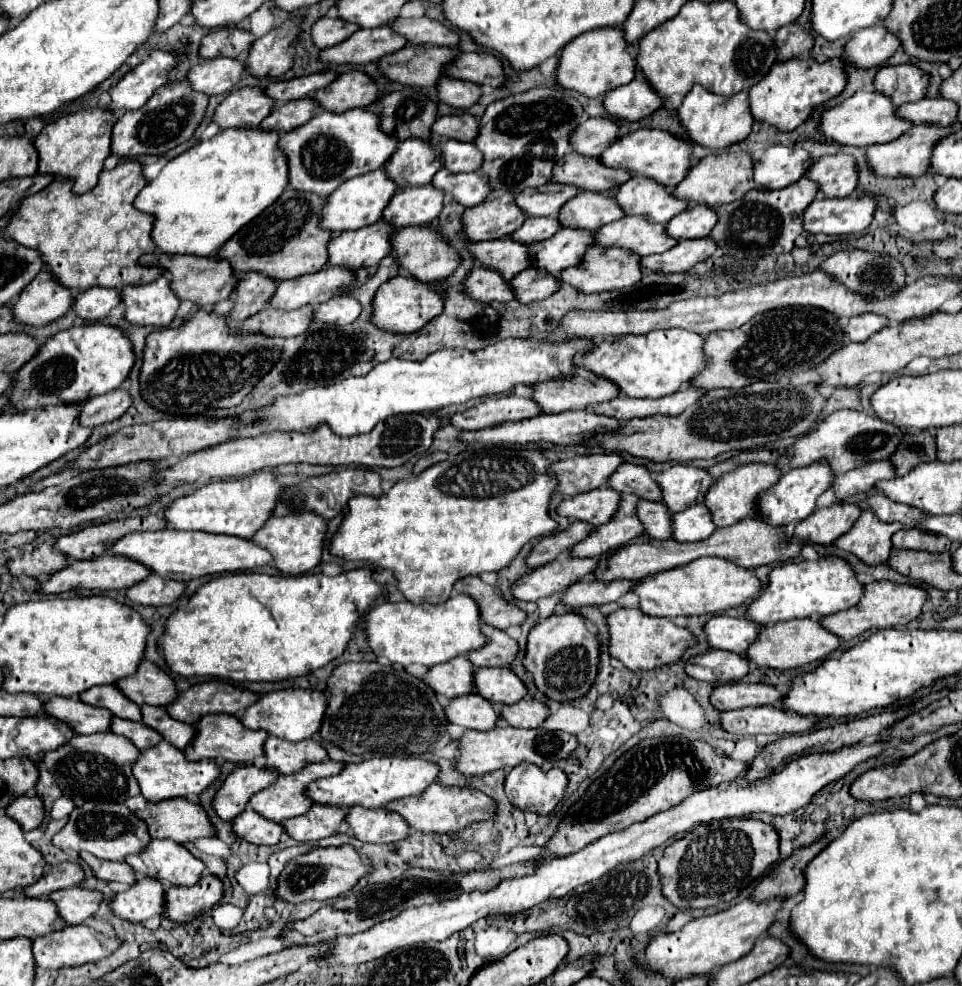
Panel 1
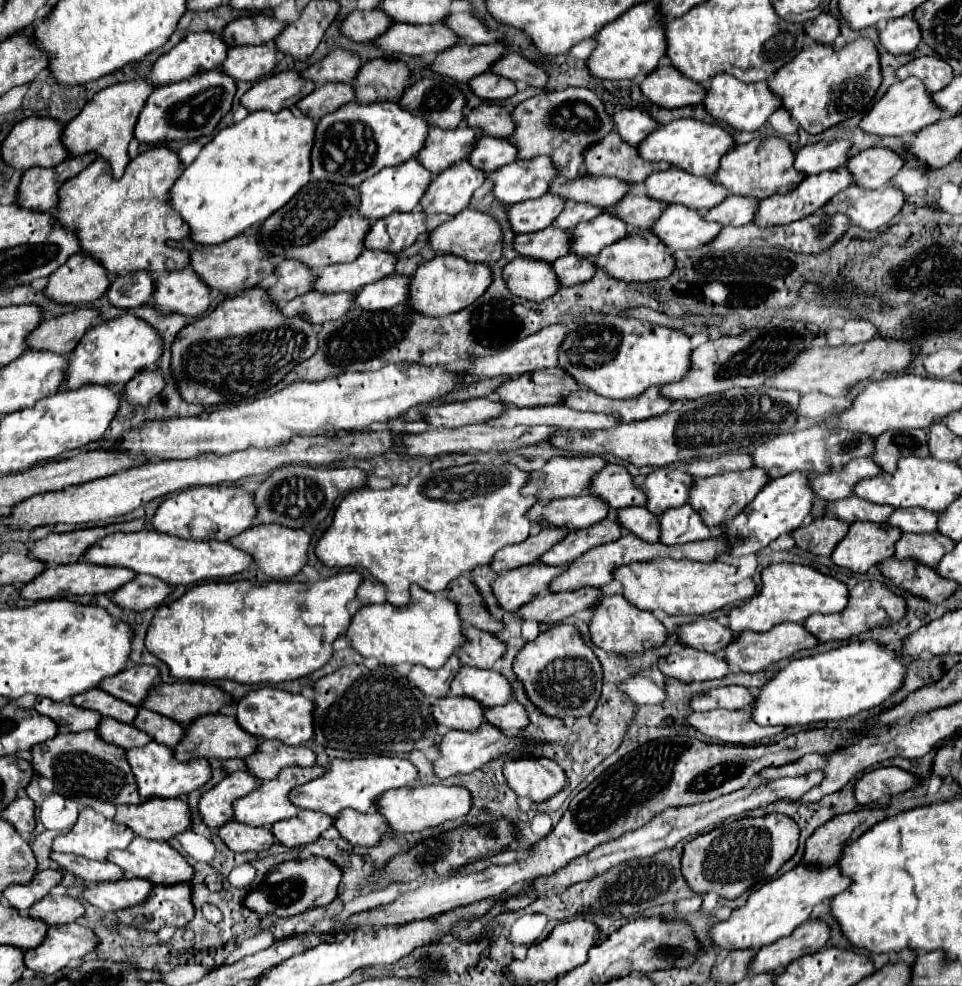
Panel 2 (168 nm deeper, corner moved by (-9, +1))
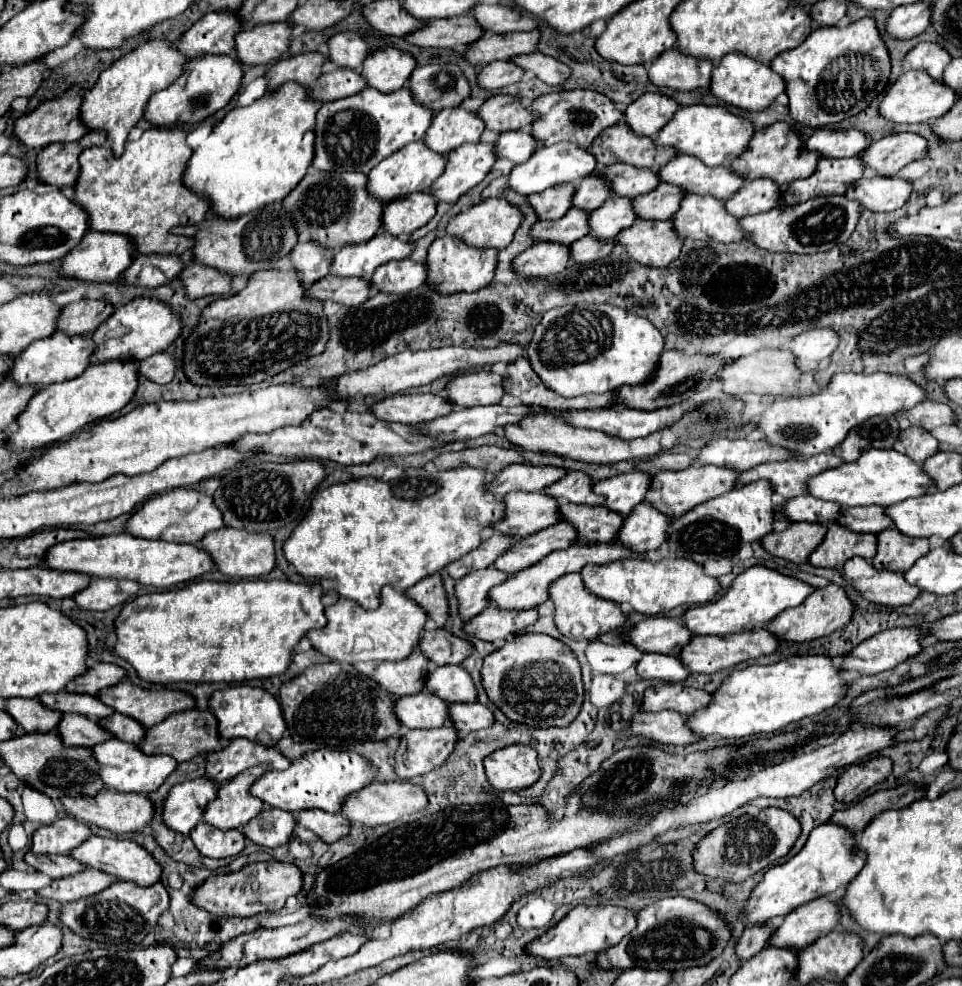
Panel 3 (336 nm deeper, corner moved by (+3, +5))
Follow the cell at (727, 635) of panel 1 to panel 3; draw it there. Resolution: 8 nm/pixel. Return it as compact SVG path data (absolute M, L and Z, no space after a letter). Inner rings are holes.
M648 617L620 635L626 643L642 653L662 653L678 657L680 649L690 641L690 631L670 617Z

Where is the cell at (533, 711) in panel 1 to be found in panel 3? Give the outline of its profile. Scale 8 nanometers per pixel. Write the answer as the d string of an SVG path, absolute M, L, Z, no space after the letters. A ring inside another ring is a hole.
M452 703L448 725L458 733L470 733L488 727L494 721L492 713L480 703Z

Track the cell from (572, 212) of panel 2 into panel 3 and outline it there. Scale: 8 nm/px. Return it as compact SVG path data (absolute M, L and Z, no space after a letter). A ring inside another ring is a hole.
M590 175L590 177L586 177L586 179L582 179L578 183L576 195L574 195L574 207L582 207L582 209L588 209L588 211L594 211L610 195L612 195L610 183L606 183L606 179L598 179L598 175Z

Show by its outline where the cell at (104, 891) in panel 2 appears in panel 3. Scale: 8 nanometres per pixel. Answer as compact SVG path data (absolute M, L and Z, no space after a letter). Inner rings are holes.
M88 867L88 869L82 869L76 875L56 879L50 885L38 889L36 893L44 899L54 899L58 903L68 903L68 901L76 901L76 899L82 899L82 897L96 895L98 891L110 887L116 881L118 881L116 877Z

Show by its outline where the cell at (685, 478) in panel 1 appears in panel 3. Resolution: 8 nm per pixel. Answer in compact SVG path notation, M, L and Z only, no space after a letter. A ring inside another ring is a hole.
M630 471L622 475L614 475L610 479L602 479L594 483L592 491L596 495L606 497L606 507L620 515L628 515L638 503L644 501L644 495L650 487L650 475L642 471Z

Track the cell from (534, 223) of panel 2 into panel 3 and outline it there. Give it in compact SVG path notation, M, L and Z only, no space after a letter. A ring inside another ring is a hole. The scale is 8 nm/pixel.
M564 183L556 187L548 187L542 193L530 195L530 203L540 215L540 219L560 219L564 213L572 207L572 197L574 197L574 185Z

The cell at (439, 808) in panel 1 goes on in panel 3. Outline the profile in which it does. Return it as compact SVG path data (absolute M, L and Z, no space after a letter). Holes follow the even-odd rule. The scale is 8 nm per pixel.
M392 781L392 783L370 783L366 787L362 787L362 791L356 791L354 795L350 795L350 799L346 799L346 803L342 803L342 815L346 819L350 819L350 823L362 823L366 827L378 827L378 825L386 825L392 823L396 819L400 819L402 815L410 815L420 811L422 807L426 807L426 793L422 787L412 785L408 781Z

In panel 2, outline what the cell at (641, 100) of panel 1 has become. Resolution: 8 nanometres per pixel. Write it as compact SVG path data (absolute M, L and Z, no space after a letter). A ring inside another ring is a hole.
M672 65L654 69L640 87L644 97L664 109L696 105L704 99L704 87L686 79Z

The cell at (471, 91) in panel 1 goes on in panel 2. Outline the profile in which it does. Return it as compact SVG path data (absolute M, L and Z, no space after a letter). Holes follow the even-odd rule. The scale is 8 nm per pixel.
M492 73L476 75L474 79L468 81L468 85L472 93L484 101L502 101L516 93L516 85L510 79L504 79Z

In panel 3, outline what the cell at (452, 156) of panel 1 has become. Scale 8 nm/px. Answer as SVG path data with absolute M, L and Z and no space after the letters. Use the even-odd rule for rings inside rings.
M518 129L518 131L508 131L500 135L500 141L496 145L496 155L512 159L514 163L524 163L530 159L534 151L540 151L544 143L538 143L538 139L532 137L532 133Z

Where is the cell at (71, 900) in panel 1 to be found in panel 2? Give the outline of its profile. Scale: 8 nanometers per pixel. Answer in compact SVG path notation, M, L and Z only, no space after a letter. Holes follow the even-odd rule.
M46 895L30 907L30 917L48 925L74 923L84 915L84 905L68 895Z

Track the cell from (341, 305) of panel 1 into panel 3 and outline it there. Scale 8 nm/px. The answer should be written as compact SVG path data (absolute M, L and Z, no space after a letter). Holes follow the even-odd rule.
M400 259L378 267L370 281L378 291L406 293L426 283L426 277L428 277L426 263L418 263L414 259Z

